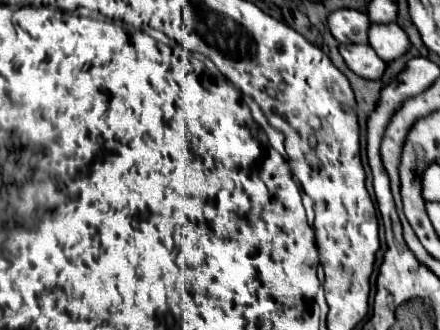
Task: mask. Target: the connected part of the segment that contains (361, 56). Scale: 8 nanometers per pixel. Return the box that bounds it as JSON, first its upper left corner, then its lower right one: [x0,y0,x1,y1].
[341,45,387,79]

